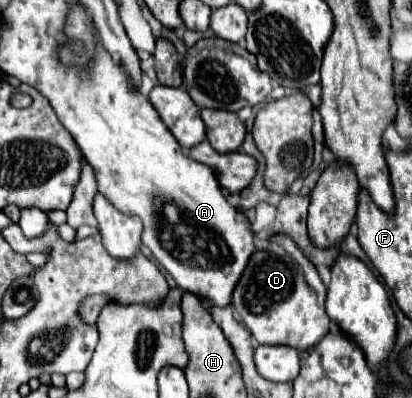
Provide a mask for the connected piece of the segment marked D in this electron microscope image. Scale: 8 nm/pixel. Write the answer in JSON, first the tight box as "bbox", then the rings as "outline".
{"bbox":[232,235,330,351],"outline":[[[272,235],[268,239],[266,247],[260,247],[252,253],[252,259],[248,261],[248,267],[244,269],[244,275],[240,277],[234,293],[232,293],[232,305],[236,313],[242,317],[244,325],[250,329],[254,339],[262,345],[288,345],[300,351],[306,351],[314,347],[324,333],[328,333],[330,317],[324,309],[324,299],[326,299],[326,287],[318,275],[318,271],[312,267],[312,273],[308,269],[304,271],[300,263],[278,243],[278,237]]]}

